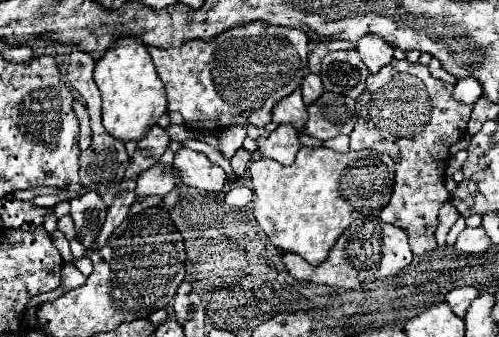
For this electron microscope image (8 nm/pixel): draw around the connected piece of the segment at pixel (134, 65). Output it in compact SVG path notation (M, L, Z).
M122 37L96 61L94 81L102 93L102 123L118 141L140 141L166 113L164 85L150 59L148 47L138 37Z

